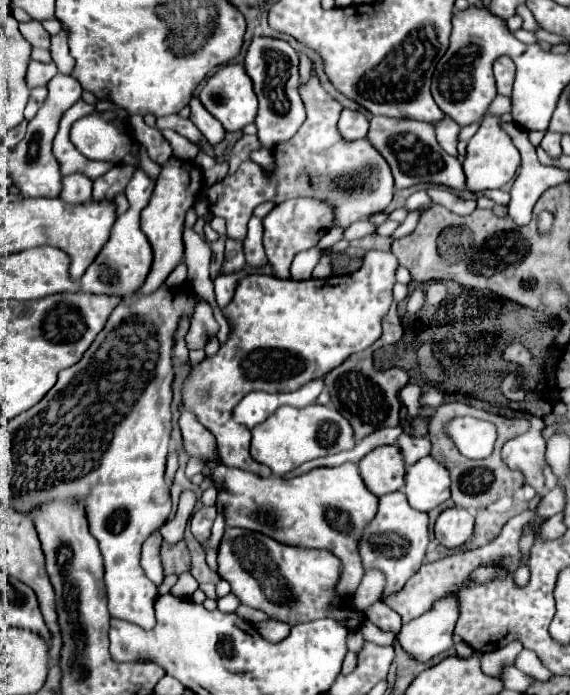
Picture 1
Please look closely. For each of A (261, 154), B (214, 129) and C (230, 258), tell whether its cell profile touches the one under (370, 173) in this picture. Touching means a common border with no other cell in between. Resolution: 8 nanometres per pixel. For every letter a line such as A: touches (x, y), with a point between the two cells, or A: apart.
A: touches (261, 165)
B: apart
C: touches (234, 239)

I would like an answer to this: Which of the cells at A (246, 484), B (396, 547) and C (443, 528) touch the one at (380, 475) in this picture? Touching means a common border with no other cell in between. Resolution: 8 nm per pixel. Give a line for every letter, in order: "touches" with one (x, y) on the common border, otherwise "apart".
A: touches (363, 481)
B: touches (389, 493)
C: apart

